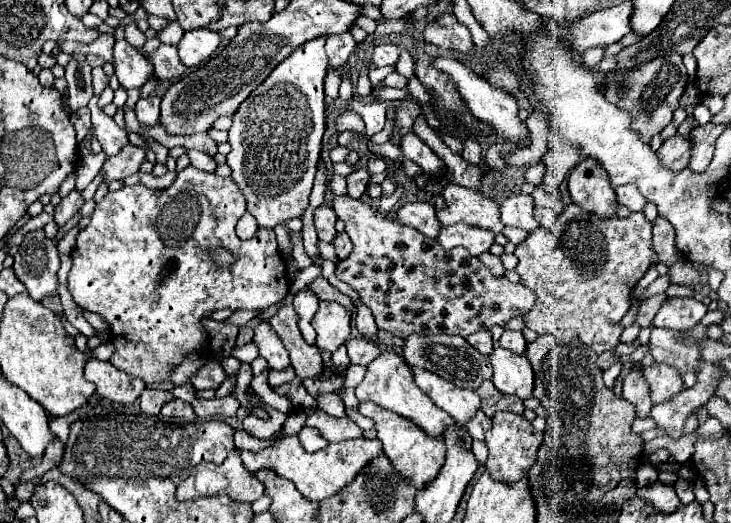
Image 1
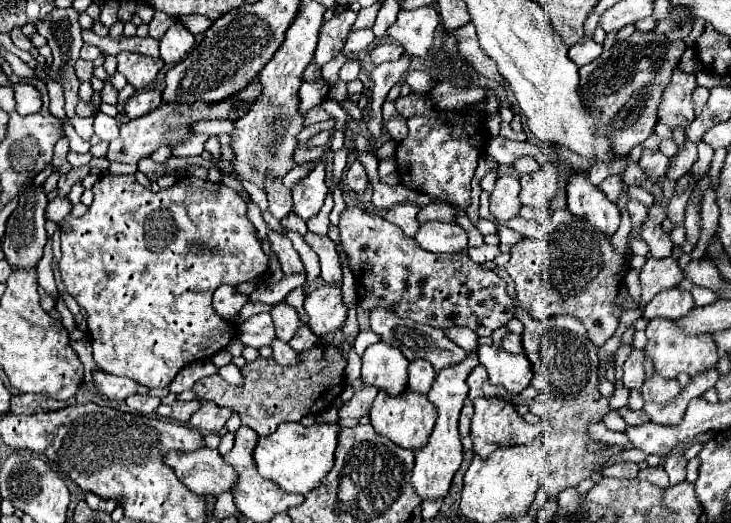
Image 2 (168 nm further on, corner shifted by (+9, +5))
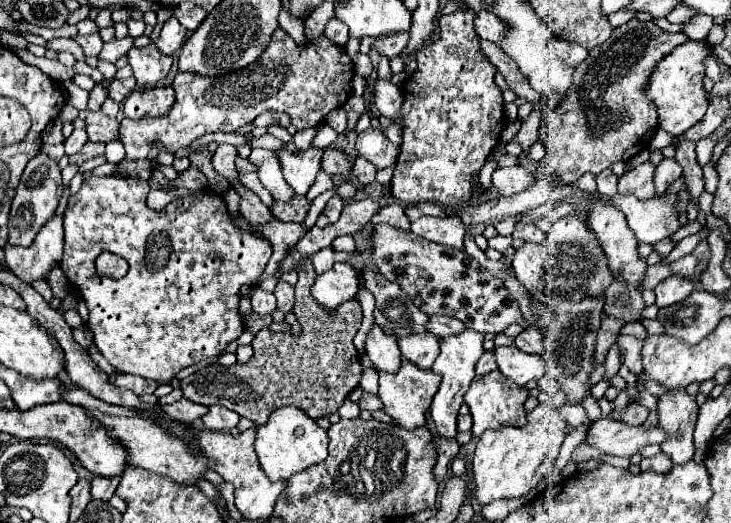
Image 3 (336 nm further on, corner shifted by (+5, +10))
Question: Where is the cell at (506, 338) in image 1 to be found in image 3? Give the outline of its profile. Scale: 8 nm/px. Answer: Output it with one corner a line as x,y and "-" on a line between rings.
529,327
525,329
523,333
519,333
515,339
513,339
515,347
525,351
525,353
537,353
541,357
547,355
547,347
545,347
545,341
543,341
543,335
535,329
535,327

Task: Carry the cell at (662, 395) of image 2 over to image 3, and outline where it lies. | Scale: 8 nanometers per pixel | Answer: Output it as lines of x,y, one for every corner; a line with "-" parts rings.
673,389
659,395
657,401
659,427
669,433
661,451
671,457
675,465
683,465
693,457
693,429
697,421
695,397
685,389

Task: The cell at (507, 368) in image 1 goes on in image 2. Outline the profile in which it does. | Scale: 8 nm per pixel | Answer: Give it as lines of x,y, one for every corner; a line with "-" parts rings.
479,346
477,356
487,368
491,382
503,386
509,394
521,394
533,378
533,368
525,354
509,354
497,346

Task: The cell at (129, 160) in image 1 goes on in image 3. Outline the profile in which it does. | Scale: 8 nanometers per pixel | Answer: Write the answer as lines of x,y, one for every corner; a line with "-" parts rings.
279,27
273,33
271,45
261,53
261,57
247,65
245,69
239,69
235,73
229,73
225,77
199,77
193,73
177,73
175,75
175,103
169,109
167,115
155,119
155,117
143,117
139,121
123,119
119,127
119,141
125,145
125,157
139,161
139,159
149,159
155,161
159,155
159,149
155,143
161,143
169,153
175,153
177,149
183,149
191,145
195,139
213,133
213,131
225,131
225,133
235,133
237,127
251,123
257,115
261,115
265,109
275,109
275,111
287,111
291,115
291,123
297,129
305,127
315,127
323,123
329,111
343,107
343,103
351,97
351,81
353,77
353,63
349,61
349,55
345,53
345,47
333,45
327,37
321,37
315,43
305,45
303,49
295,45
295,41

